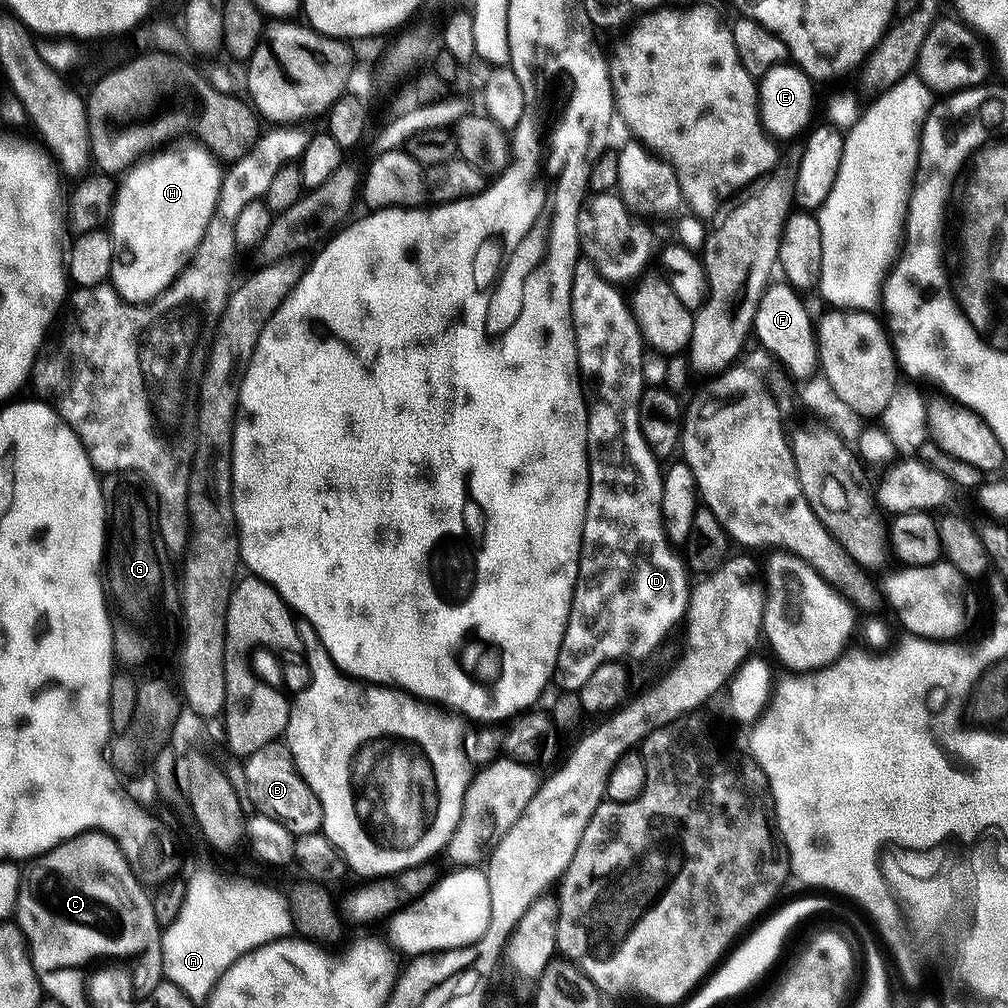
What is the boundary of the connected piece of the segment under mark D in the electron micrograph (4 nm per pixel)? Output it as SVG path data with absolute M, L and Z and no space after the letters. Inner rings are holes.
M581 258L576 261L574 266L574 274L572 275L572 293L570 294L570 306L572 307L572 325L574 326L574 334L576 335L576 357L580 363L580 375L582 377L582 383L586 393L586 399L588 401L588 505L586 506L586 518L584 519L584 529L582 530L582 546L580 547L580 569L578 570L578 578L576 579L576 585L574 586L574 594L572 595L572 605L570 606L570 614L568 615L568 621L566 622L566 630L564 631L564 637L562 638L562 646L558 650L558 658L556 659L556 670L554 673L555 683L560 683L559 686L563 691L576 692L585 682L590 678L590 674L594 674L594 670L598 670L598 666L603 664L614 664L617 662L629 662L628 660L644 660L664 639L668 636L668 631L675 626L676 623L685 619L688 611L688 599L690 593L690 583L688 584L688 576L690 577L689 569L686 567L686 561L679 551L674 547L671 540L668 538L668 531L664 529L664 519L662 518L662 486L664 485L664 477L662 475L662 464L655 454L650 450L650 446L646 446L646 438L642 434L640 429L640 399L644 393L646 387L644 379L642 378L642 358L646 351L646 341L643 336L640 335L640 328L636 324L636 319L632 316L632 309L629 301L624 298L623 292L617 285L612 284L606 278L602 278L602 274L587 258Z

